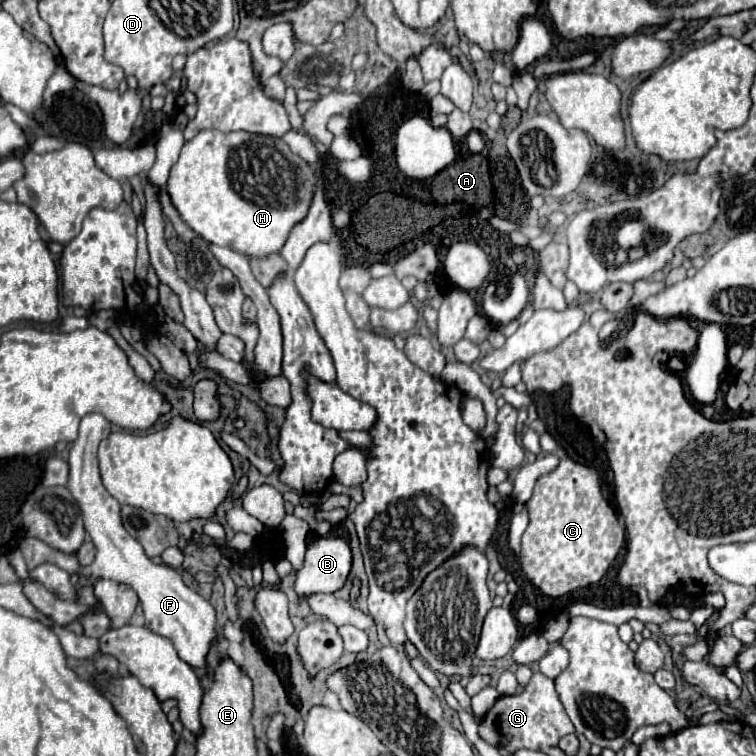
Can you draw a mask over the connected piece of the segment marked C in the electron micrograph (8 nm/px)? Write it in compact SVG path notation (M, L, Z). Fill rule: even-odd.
M563 457L555 471L537 479L529 501L513 507L529 513L529 525L521 539L523 573L549 597L597 583L625 545L625 527L603 499L597 471L569 457Z

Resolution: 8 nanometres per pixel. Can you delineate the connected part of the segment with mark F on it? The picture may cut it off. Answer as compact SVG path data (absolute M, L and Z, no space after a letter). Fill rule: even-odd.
M89 413L81 419L79 437L73 441L69 451L69 491L81 507L85 531L91 535L97 557L89 567L81 567L79 575L97 575L103 579L113 579L117 583L129 585L141 601L145 627L161 637L173 641L179 657L191 667L203 667L211 641L215 639L215 609L199 593L189 589L181 581L181 573L165 563L153 563L145 553L141 543L133 539L123 523L119 509L121 505L105 491L99 467L97 467L97 445L105 435L111 433L111 423L101 413Z

